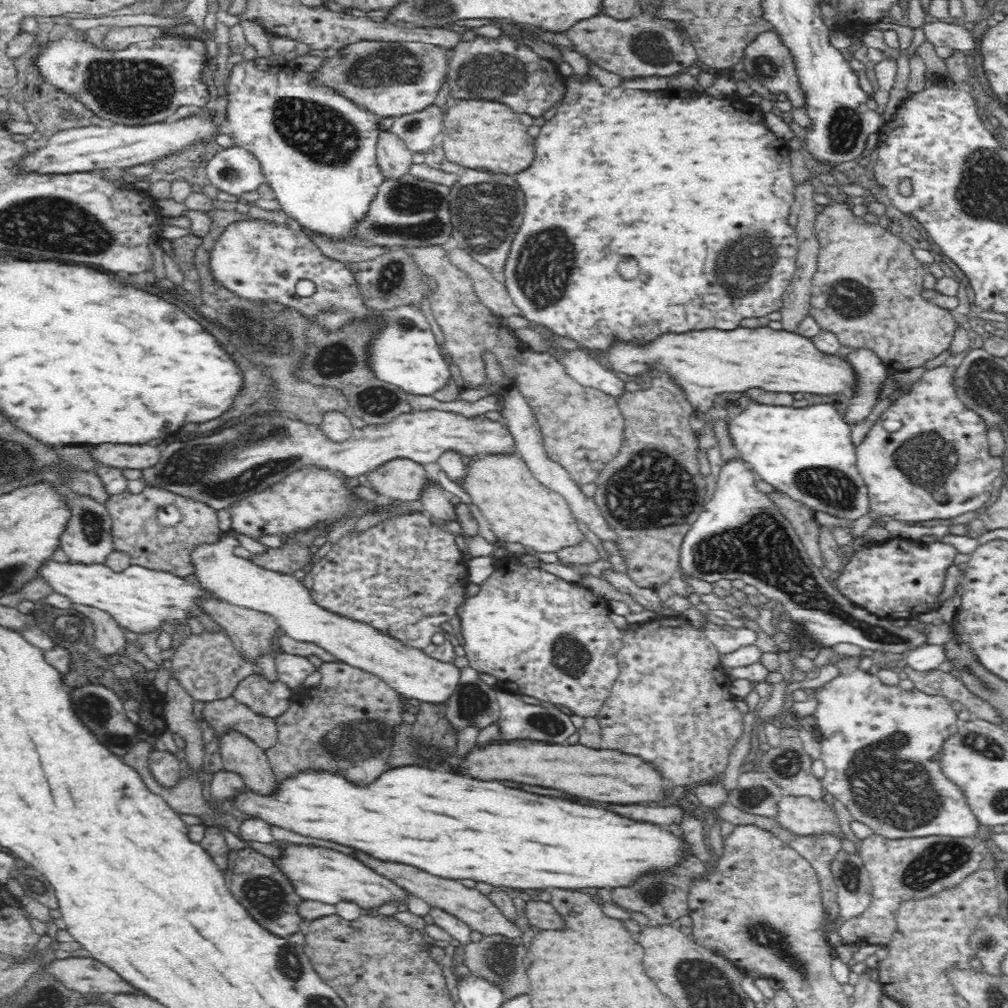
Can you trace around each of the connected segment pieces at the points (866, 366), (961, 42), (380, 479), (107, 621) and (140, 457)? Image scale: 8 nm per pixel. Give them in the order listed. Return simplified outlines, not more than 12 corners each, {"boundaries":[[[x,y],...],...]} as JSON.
{"boundaries":[[[854,348],[848,360],[858,386],[845,414],[851,425],[866,420],[878,403],[888,368],[870,348]],[[953,20],[925,23],[934,46],[961,50],[970,56],[976,40],[968,25]],[[402,457],[367,476],[392,502],[420,500],[424,465]],[[72,603],[94,625],[94,648],[100,654],[122,654],[126,640],[110,614]],[[104,444],[94,458],[114,468],[146,470],[158,464],[150,444]]]}

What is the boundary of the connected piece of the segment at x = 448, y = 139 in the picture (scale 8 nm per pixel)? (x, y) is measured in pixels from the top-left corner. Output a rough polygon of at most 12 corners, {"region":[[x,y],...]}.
{"region":[[455,99],[437,138],[448,162],[530,166],[534,144],[504,103]]}

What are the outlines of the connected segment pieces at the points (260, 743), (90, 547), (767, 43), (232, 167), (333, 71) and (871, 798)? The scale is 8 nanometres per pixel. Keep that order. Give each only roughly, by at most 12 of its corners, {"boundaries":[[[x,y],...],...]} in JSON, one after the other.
{"boundaries":[[[233,696],[202,701],[200,718],[219,741],[237,732],[266,752],[275,719]],[[71,490],[73,515],[60,548],[70,563],[105,564],[112,517]],[[774,30],[743,50],[738,68],[803,108],[793,60]],[[235,146],[205,172],[214,188],[240,197],[264,182],[258,160]],[[359,40],[322,59],[331,88],[383,123],[434,104],[444,48]],[[859,667],[815,690],[825,795],[889,839],[982,834],[958,713]]]}

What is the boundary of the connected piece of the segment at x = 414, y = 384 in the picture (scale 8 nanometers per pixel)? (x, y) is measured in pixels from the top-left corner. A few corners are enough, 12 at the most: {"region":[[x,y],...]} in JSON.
{"region":[[422,310],[386,312],[376,377],[431,396],[452,378]]}

